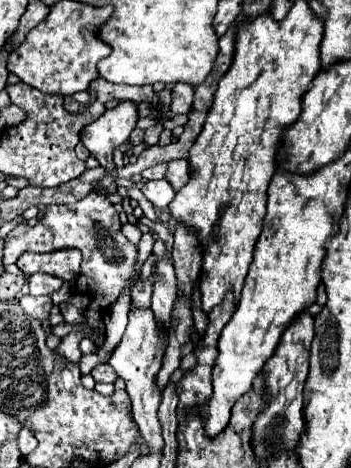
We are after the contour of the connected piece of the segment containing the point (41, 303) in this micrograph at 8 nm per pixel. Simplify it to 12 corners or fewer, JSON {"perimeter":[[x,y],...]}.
{"perimeter":[[49,296],[19,298],[27,316],[47,322],[53,308]]}

